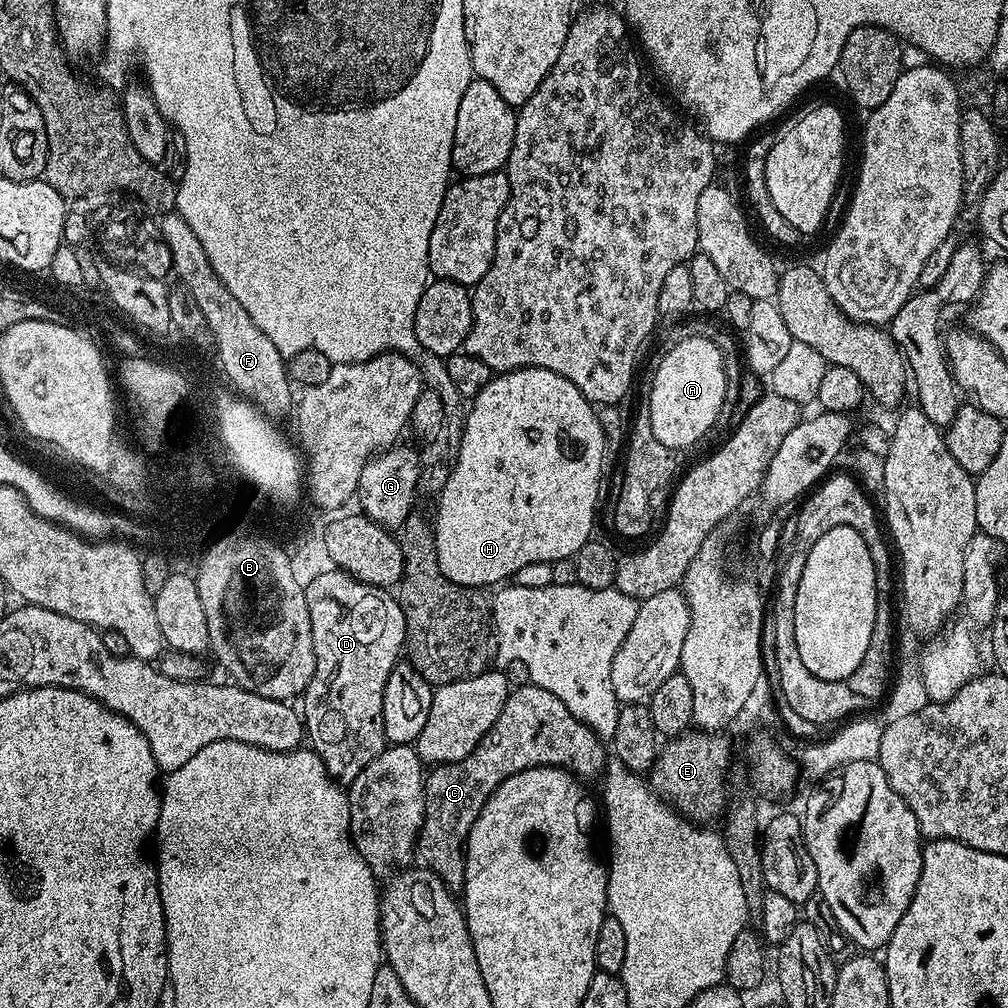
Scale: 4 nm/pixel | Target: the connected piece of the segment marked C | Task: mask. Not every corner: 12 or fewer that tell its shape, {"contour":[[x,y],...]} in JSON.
{"contour":[[542,686],[513,687],[466,758],[424,777],[418,856],[464,887],[474,818],[527,768],[601,775],[606,744]]}

